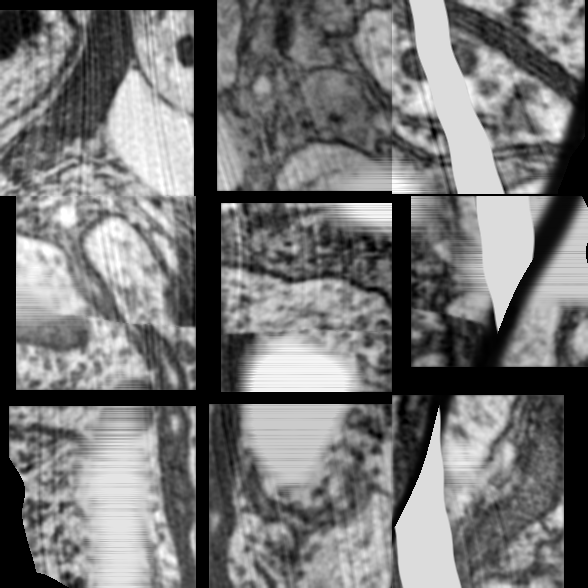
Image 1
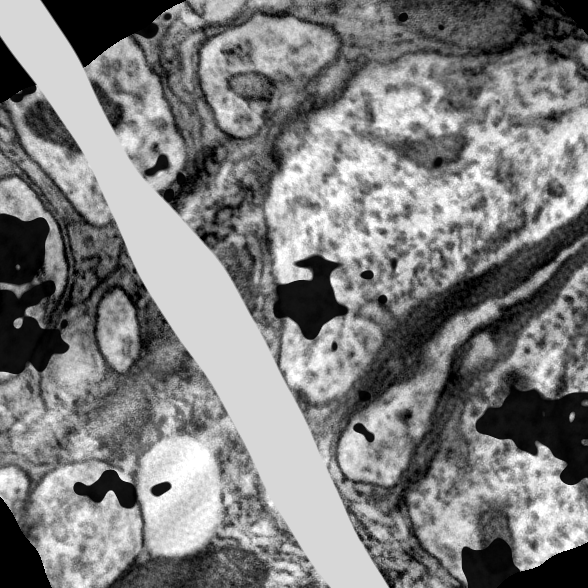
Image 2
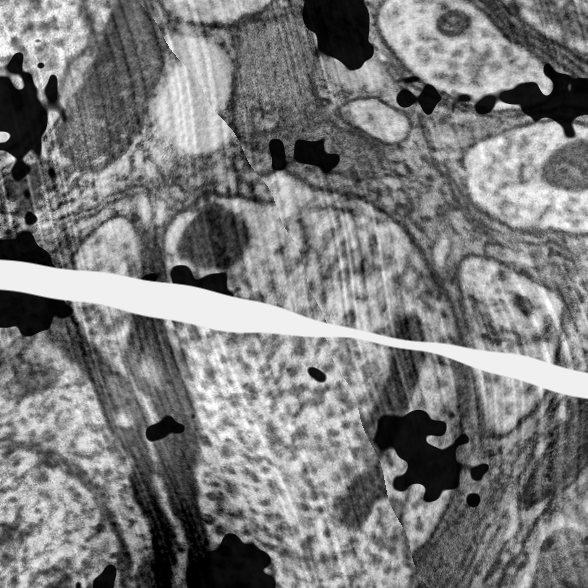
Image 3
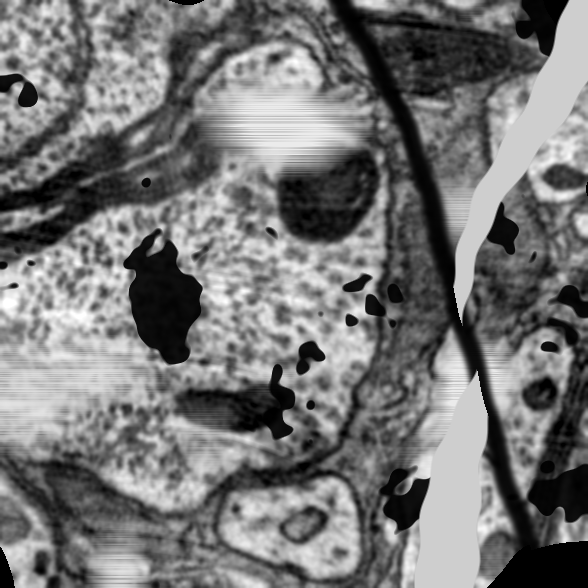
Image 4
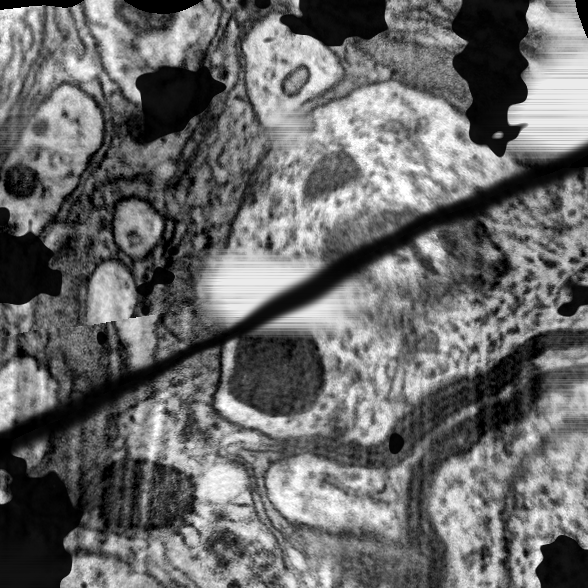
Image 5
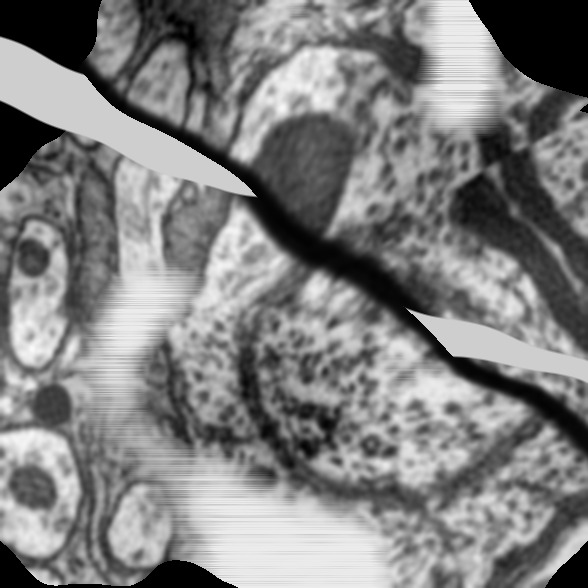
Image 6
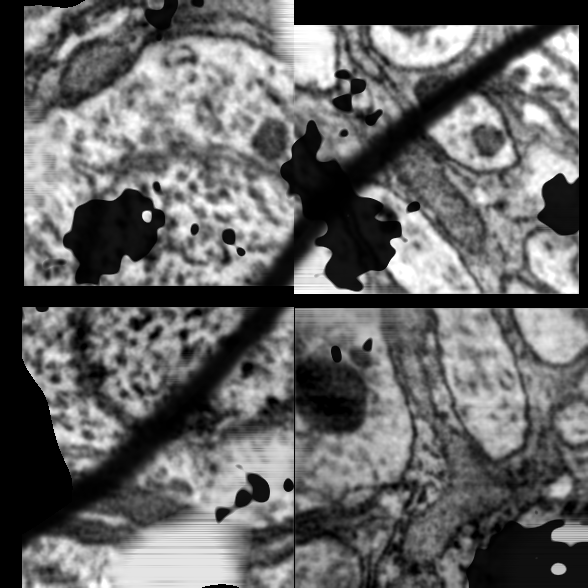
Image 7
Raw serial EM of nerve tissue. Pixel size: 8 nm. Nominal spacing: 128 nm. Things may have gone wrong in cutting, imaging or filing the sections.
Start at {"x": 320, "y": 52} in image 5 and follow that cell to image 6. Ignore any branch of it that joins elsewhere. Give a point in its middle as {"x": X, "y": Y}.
{"x": 140, "y": 529}

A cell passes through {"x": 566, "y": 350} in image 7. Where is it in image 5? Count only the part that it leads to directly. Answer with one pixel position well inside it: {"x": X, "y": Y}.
{"x": 16, "y": 398}

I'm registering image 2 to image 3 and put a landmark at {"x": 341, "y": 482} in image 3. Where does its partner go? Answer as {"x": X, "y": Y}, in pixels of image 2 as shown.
{"x": 422, "y": 173}

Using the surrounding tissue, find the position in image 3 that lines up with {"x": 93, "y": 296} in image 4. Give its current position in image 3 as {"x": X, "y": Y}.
{"x": 267, "y": 526}

